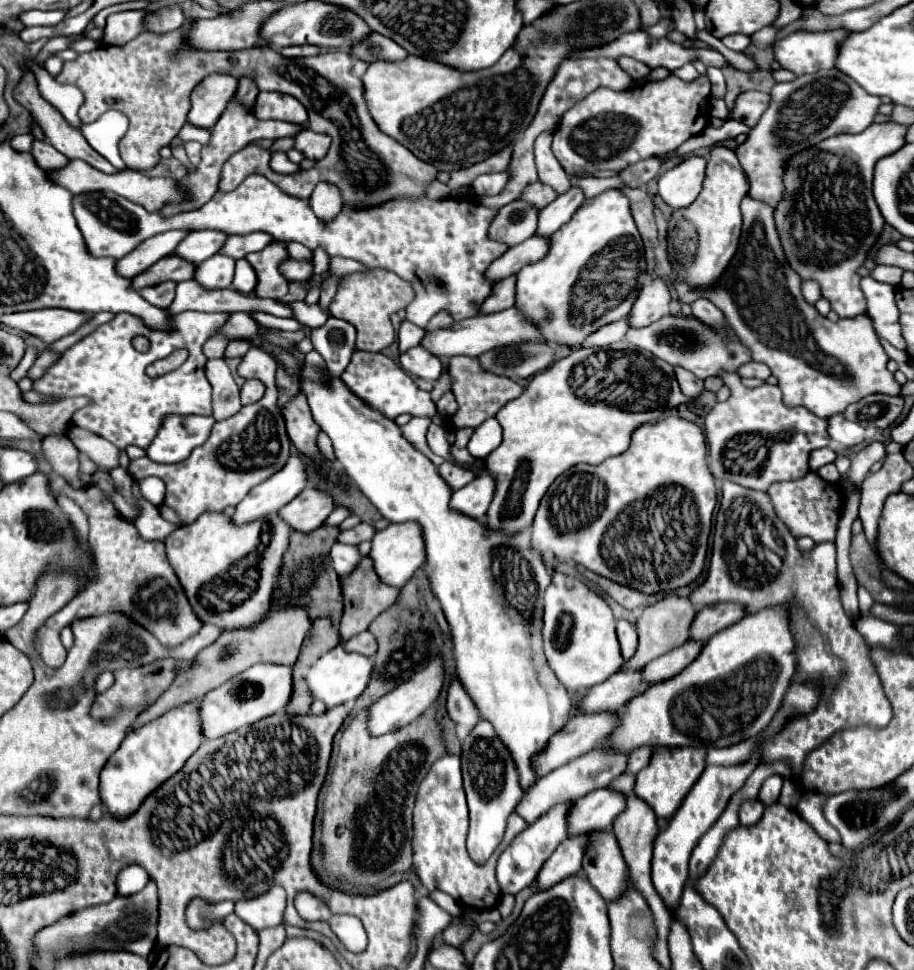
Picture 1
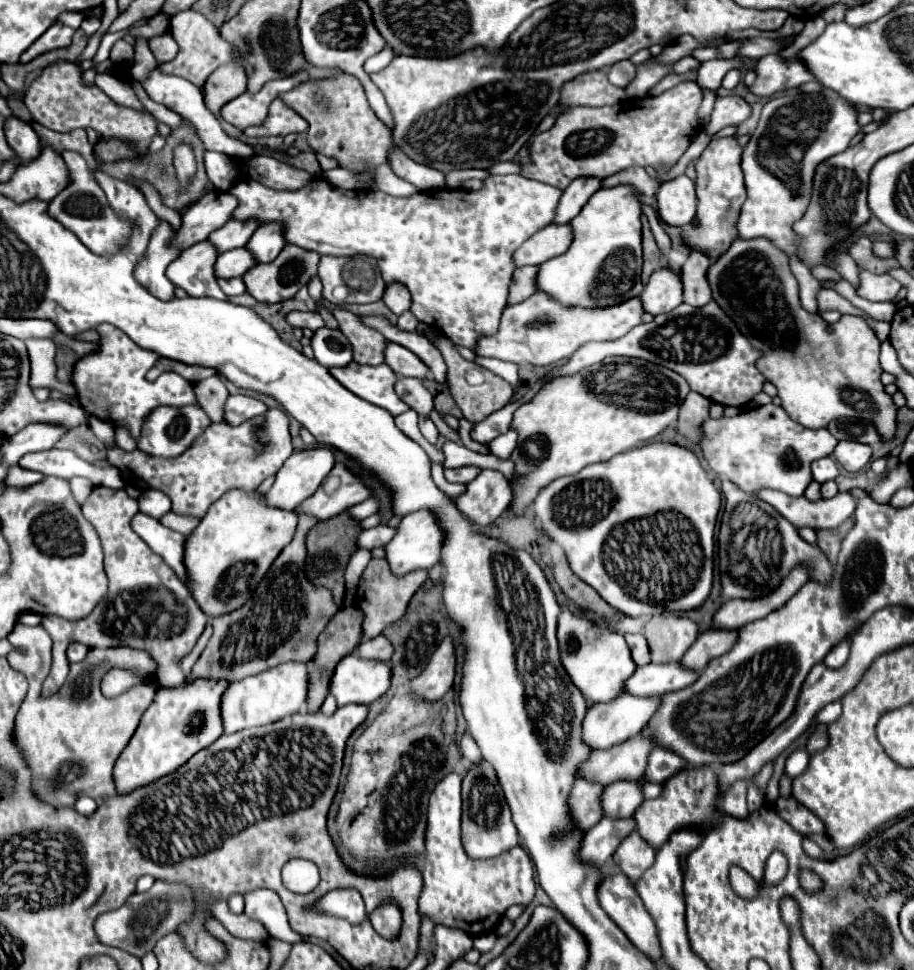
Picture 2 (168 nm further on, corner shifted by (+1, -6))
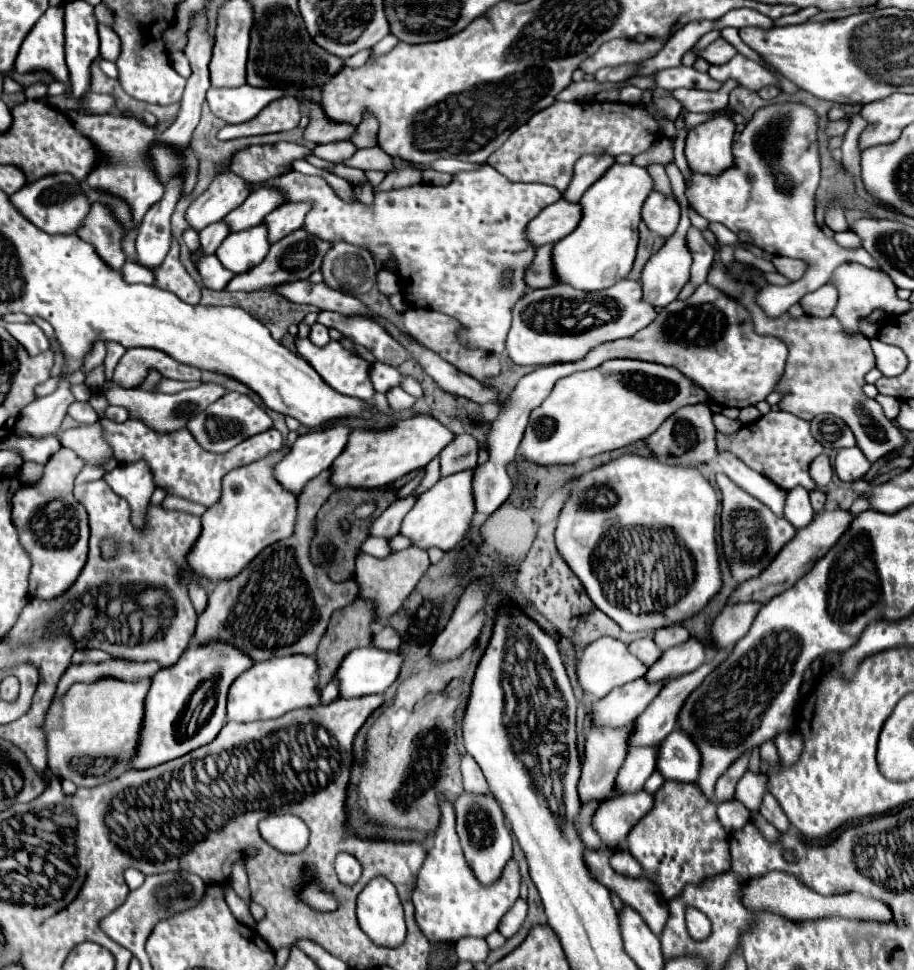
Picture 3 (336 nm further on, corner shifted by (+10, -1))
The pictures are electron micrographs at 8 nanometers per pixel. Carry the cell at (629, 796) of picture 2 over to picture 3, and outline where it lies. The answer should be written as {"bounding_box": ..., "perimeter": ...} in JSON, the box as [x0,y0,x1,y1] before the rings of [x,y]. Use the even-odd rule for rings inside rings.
{"bounding_box":[615,748,657,796],"perimeter":[[[635,748],[627,754],[623,766],[617,772],[615,788],[621,796],[643,790],[645,780],[653,774],[657,760],[657,748]]]}

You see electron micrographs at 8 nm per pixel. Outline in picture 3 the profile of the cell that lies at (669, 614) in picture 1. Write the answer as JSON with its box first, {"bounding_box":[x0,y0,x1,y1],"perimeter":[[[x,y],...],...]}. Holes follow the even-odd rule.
{"bounding_box":[653,624,689,652],"perimeter":[[[675,624],[675,626],[665,626],[665,628],[657,628],[653,632],[653,642],[657,644],[657,648],[661,652],[673,648],[673,646],[679,646],[683,642],[689,640],[689,632],[683,624]]]}

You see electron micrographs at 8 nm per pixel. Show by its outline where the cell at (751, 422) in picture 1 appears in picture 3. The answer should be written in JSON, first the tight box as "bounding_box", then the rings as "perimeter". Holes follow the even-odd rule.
{"bounding_box":[717,410,823,490],"perimeter":[[[771,410],[769,414],[761,416],[755,424],[741,426],[731,434],[717,432],[717,452],[735,454],[751,470],[765,474],[765,478],[773,480],[779,488],[785,488],[785,490],[791,490],[795,486],[803,486],[807,490],[819,488],[813,484],[809,476],[809,464],[823,452],[823,446],[811,436],[809,422],[789,412]]]}

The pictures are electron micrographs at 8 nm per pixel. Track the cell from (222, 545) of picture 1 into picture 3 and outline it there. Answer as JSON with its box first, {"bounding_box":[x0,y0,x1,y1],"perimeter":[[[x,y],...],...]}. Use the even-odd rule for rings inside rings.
{"bounding_box":[187,448,297,584],"perimeter":[[[287,448],[223,476],[221,498],[201,516],[203,530],[187,554],[187,564],[197,576],[213,584],[231,580],[261,550],[293,534],[297,496],[281,490],[281,486],[273,478],[273,468],[285,456],[285,452]]]}

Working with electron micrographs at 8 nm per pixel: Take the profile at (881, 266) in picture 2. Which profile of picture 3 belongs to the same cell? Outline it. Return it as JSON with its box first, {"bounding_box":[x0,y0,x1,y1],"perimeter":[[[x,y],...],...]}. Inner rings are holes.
{"bounding_box":[825,208,849,232],"perimeter":[[[831,208],[825,212],[825,224],[833,230],[833,232],[843,232],[849,228],[849,224],[845,222],[845,214],[839,208]]]}

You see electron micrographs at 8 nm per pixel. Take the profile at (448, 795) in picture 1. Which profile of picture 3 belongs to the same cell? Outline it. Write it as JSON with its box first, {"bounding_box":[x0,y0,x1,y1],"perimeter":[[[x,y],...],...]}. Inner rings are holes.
{"bounding_box":[413,794,521,942],"perimeter":[[[439,794],[439,810],[441,820],[433,836],[433,848],[427,852],[427,858],[417,878],[417,888],[413,892],[417,926],[421,928],[421,932],[429,942],[459,940],[465,936],[485,938],[487,934],[497,930],[497,924],[503,918],[503,914],[519,898],[521,874],[517,860],[511,858],[505,864],[501,876],[491,886],[481,884],[463,856],[463,848],[455,832],[453,806],[445,798],[445,794]]]}

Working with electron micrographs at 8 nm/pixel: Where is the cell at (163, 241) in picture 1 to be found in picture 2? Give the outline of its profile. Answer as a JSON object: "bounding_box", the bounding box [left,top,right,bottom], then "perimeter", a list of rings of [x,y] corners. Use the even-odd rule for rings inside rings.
{"bounding_box":[174,191,238,249],"perimeter":[[[210,191],[182,215],[182,229],[174,235],[174,245],[186,249],[194,243],[208,239],[212,231],[230,221],[230,213],[238,207],[238,199],[228,191]]]}

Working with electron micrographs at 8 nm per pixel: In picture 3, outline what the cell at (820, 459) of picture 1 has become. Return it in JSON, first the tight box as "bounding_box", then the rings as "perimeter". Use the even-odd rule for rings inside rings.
{"bounding_box":[809,454,833,488],"perimeter":[[[827,454],[817,456],[809,466],[809,474],[819,488],[825,488],[831,482],[831,476],[833,476],[833,466],[831,466],[829,456]]]}

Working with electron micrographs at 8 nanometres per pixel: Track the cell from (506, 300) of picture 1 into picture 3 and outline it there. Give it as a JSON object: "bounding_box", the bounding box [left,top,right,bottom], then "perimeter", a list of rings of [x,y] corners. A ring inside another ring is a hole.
{"bounding_box":[525,246,557,288],"perimeter":[[[541,246],[537,248],[537,254],[533,258],[533,262],[527,266],[525,270],[525,284],[529,288],[547,288],[557,284],[555,276],[553,276],[553,264],[551,264],[551,248],[553,246]]]}

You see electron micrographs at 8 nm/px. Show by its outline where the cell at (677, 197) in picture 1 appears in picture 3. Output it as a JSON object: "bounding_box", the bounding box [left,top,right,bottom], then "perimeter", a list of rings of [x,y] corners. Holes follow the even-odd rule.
{"bounding_box":[643,190,679,238],"perimeter":[[[657,190],[649,194],[643,204],[643,220],[655,234],[669,238],[679,224],[679,204],[673,196],[665,196]]]}

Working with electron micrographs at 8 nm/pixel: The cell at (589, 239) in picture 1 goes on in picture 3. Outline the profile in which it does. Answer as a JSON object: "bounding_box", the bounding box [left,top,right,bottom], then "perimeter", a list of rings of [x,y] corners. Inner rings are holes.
{"bounding_box":[553,164,653,292],"perimeter":[[[613,164],[579,200],[581,206],[581,222],[579,226],[565,236],[563,240],[559,240],[553,246],[553,272],[555,278],[561,284],[569,284],[577,290],[583,292],[595,292],[595,290],[605,290],[611,288],[613,284],[617,284],[619,280],[627,278],[635,260],[635,250],[637,250],[637,242],[639,242],[639,220],[641,220],[641,206],[645,202],[645,198],[649,196],[649,192],[653,190],[653,182],[649,178],[649,174],[645,172],[645,168],[635,166],[635,164]]]}

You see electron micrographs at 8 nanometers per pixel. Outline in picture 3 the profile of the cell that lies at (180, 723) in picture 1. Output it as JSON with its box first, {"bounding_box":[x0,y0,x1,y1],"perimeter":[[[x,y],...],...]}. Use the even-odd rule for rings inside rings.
{"bounding_box":[131,644,253,770],"perimeter":[[[209,644],[209,648],[187,648],[181,656],[181,660],[173,668],[163,668],[151,678],[151,688],[145,698],[145,720],[139,730],[139,744],[135,748],[131,768],[133,770],[147,770],[149,766],[157,766],[163,762],[169,762],[177,756],[183,756],[199,746],[209,744],[217,732],[225,726],[225,700],[227,690],[233,684],[233,680],[251,668],[253,662],[249,656],[243,656],[243,652],[237,652],[235,648],[221,648],[221,644]]]}

